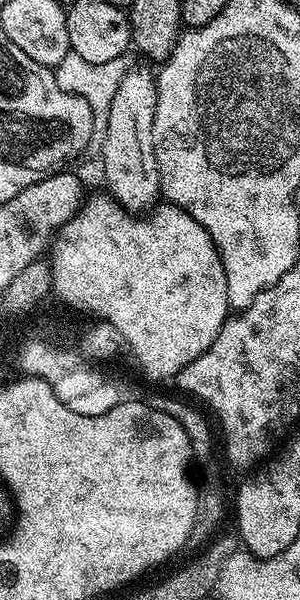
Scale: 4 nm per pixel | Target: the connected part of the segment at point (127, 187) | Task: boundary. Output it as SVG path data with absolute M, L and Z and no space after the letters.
M127 72L117 87L117 95L113 95L113 103L107 112L107 124L102 130L106 192L128 211L143 211L154 206L161 193L159 164L155 158L155 146L151 142L156 88L157 81L152 74L150 77L147 73Z

